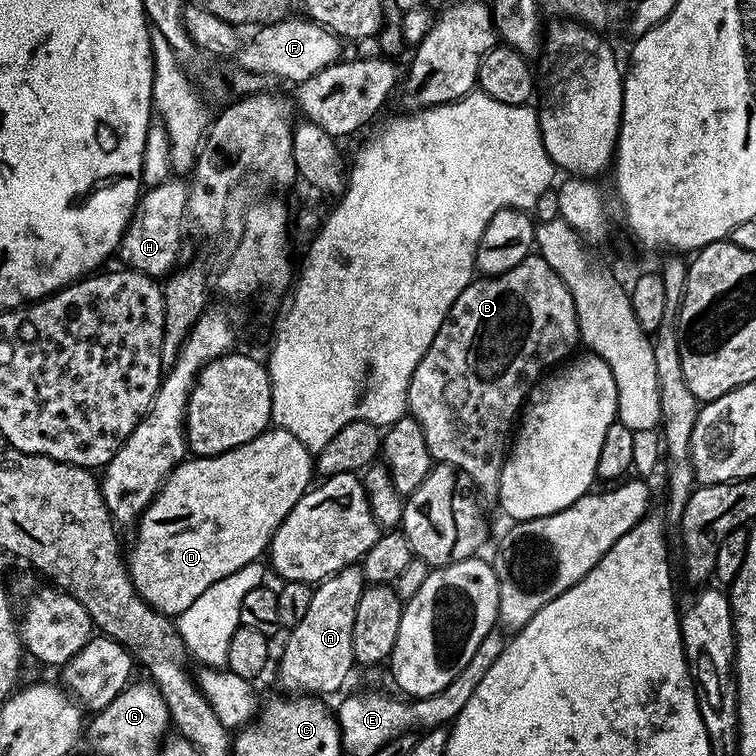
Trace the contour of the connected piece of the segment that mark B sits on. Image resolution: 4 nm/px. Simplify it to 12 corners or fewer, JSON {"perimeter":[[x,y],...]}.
{"perimeter":[[540,255],[458,294],[410,378],[433,461],[481,497],[580,343]]}

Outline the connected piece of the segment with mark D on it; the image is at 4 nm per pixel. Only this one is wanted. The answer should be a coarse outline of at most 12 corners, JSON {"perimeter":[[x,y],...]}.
{"perimeter":[[272,426],[186,458],[128,577],[176,618],[269,551],[314,480]]}

